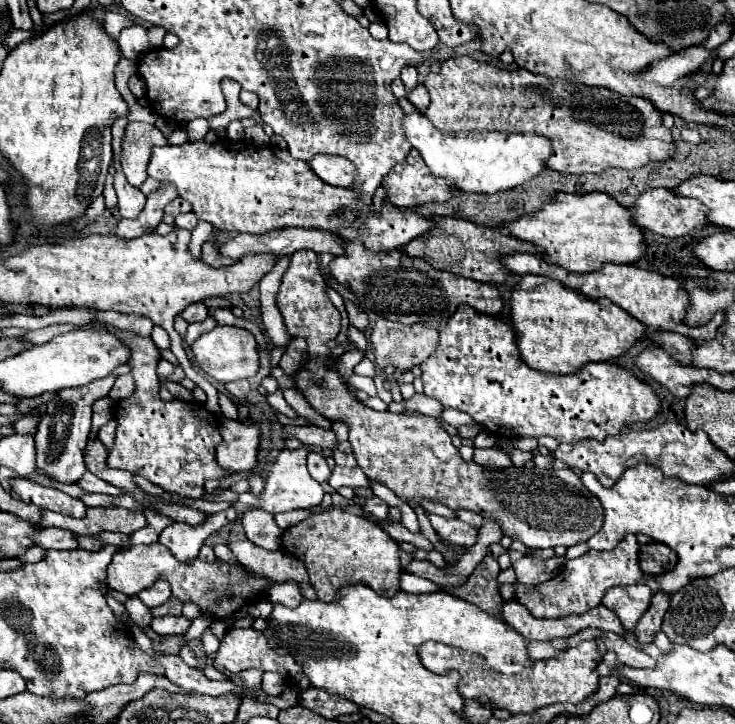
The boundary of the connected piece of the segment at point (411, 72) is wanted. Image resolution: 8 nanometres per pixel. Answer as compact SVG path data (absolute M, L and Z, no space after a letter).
M413 66L403 68L403 72L401 72L401 80L403 80L403 84L405 84L405 92L409 94L409 92L417 86L417 70L415 70Z

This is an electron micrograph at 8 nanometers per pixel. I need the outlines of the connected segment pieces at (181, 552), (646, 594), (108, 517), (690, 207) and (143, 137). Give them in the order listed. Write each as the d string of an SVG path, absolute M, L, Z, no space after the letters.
M227 508L227 510L223 510L219 514L213 514L211 518L207 518L207 522L201 524L201 526L189 526L189 524L173 522L173 524L169 524L161 532L159 542L163 546L167 546L177 560L189 562L189 560L197 558L199 548L203 546L203 542L205 542L207 536L211 536L213 532L217 532L225 524L233 522L235 518L237 518L235 508Z
M645 584L615 586L607 590L607 594L603 596L603 604L619 616L625 630L633 630L643 612L647 612L651 604L651 594L653 592Z
M89 508L83 518L71 518L47 510L41 512L43 512L43 524L35 524L35 528L57 526L81 536L91 536L99 530L131 534L147 526L147 518L141 510L127 510L127 508Z
M655 188L655 190L643 192L637 198L635 206L631 208L631 216L633 216L637 226L653 230L661 236L671 236L671 238L675 238L675 236L695 236L703 228L703 224L707 222L705 214L707 214L707 208L703 208L703 204L699 204L699 200L677 196L667 188Z
M129 122L121 144L121 168L131 186L141 186L147 180L147 162L153 146L165 146L167 140L153 124Z

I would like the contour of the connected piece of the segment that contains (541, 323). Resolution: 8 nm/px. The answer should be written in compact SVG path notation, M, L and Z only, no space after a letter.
M523 276L511 290L509 308L519 354L533 370L569 374L585 362L621 356L645 334L645 326L611 300L589 300L545 276Z

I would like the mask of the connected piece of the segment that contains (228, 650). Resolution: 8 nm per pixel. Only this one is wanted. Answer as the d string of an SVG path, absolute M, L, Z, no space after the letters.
M231 628L221 640L213 662L233 674L239 674L247 668L259 668L263 672L277 672L285 680L295 680L301 672L301 666L293 660L293 656L275 654L267 646L265 636L253 628Z

